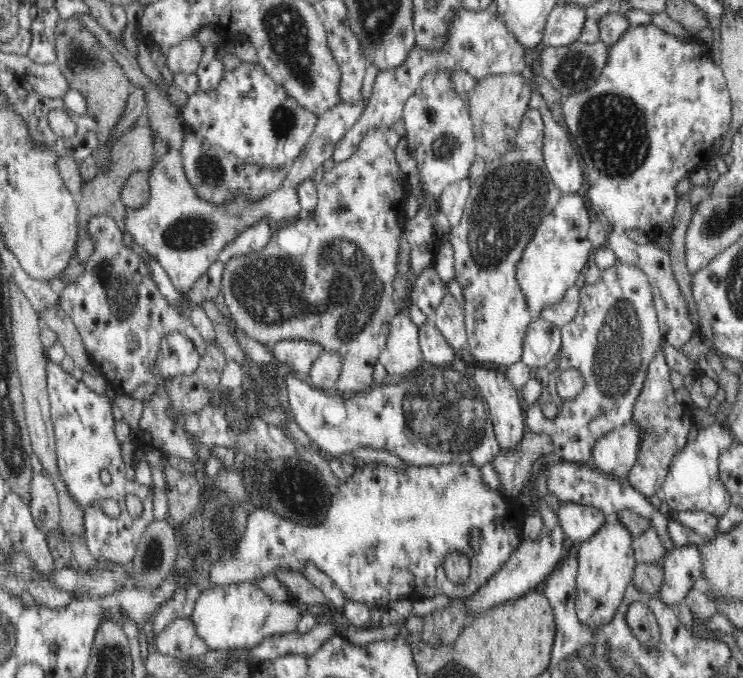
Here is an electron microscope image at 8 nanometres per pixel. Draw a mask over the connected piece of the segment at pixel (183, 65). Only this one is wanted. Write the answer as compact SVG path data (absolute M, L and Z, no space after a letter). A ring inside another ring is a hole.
M194 36L170 48L163 47L163 50L173 75L197 73L203 48Z

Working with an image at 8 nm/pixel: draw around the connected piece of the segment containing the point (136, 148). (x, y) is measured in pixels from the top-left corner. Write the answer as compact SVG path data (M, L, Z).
M144 116L139 119L135 124L130 126L130 130L123 132L117 139L117 142L112 145L110 150L109 165L107 171L100 176L96 176L91 181L87 181L82 188L82 200L77 207L77 223L79 224L79 232L86 233L86 224L92 216L98 214L105 214L109 216L116 224L117 227L123 232L126 231L124 227L124 214L126 213L126 206L122 202L121 191L124 180L134 172L144 171L147 172L152 166L154 160L154 147L156 145L156 135L152 127L147 122L147 117Z

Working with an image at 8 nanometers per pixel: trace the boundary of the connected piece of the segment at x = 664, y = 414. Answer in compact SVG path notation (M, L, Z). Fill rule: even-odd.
M662 342L650 361L646 380L632 410L632 419L636 421L640 431L640 448L638 448L638 460L624 478L624 481L647 499L660 494L672 459L686 446L688 432L694 425L691 408L679 406L675 389L670 383L670 372L670 367L664 358L664 342Z

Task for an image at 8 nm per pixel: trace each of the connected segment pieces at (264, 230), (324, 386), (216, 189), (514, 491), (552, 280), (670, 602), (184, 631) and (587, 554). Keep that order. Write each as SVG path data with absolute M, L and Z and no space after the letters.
M262 217L255 225L246 227L224 250L217 256L218 261L224 264L232 257L243 257L245 254L254 254L266 246L274 234L274 226L268 217Z
M334 350L322 351L305 377L312 387L327 391L336 386L341 368L340 354Z
M191 129L184 134L180 155L186 178L194 187L198 198L214 204L224 204L238 194L243 194L249 202L256 202L262 196L274 192L287 174L287 168L284 167L269 168L245 163L226 150L202 140Z
M524 432L516 450L504 450L492 460L492 466L500 477L498 492L502 497L514 497L524 490L525 484L530 480L530 472L538 457L553 451L553 442L547 434Z
M561 193L558 204L538 225L517 264L518 287L526 297L529 310L539 317L540 310L554 307L582 277L588 259L595 251L588 233L590 215L578 193Z
M680 546L670 550L664 560L664 578L658 596L666 605L676 608L683 603L694 582L702 577L703 567L699 546Z
M192 618L174 620L155 638L155 649L163 655L177 658L199 657L210 648L198 635Z
M616 514L608 516L598 534L580 544L575 609L578 619L593 630L610 623L618 605L623 602L636 566L632 538L626 526L621 526Z

